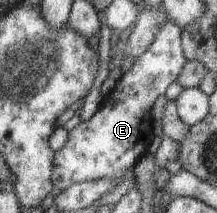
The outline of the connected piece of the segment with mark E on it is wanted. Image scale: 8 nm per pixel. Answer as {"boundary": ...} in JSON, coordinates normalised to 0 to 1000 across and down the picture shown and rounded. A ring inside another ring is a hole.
{"boundary":[[[765,94],[691,225],[618,277],[599,329],[571,338],[525,408],[525,488],[488,479],[396,573],[332,615],[276,709],[249,718],[240,779],[244,873],[276,892],[350,859],[424,854],[470,836],[544,836],[608,808],[627,756],[677,700],[705,624],[691,521],[705,488],[756,451],[774,404],[816,380],[862,272],[834,202],[834,131]]]}

